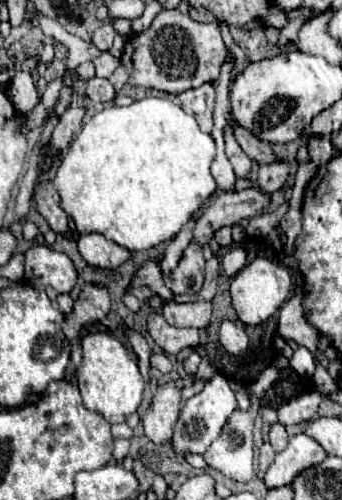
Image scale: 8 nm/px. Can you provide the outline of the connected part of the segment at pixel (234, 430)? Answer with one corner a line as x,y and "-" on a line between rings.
253,398
251,408
247,412
237,410
229,418
229,424
223,428
221,436
203,454
205,462
209,466
221,470
227,478
233,478
233,480
239,480
239,482
249,482
251,476
253,476
253,420
255,420
259,406
261,406
259,398

